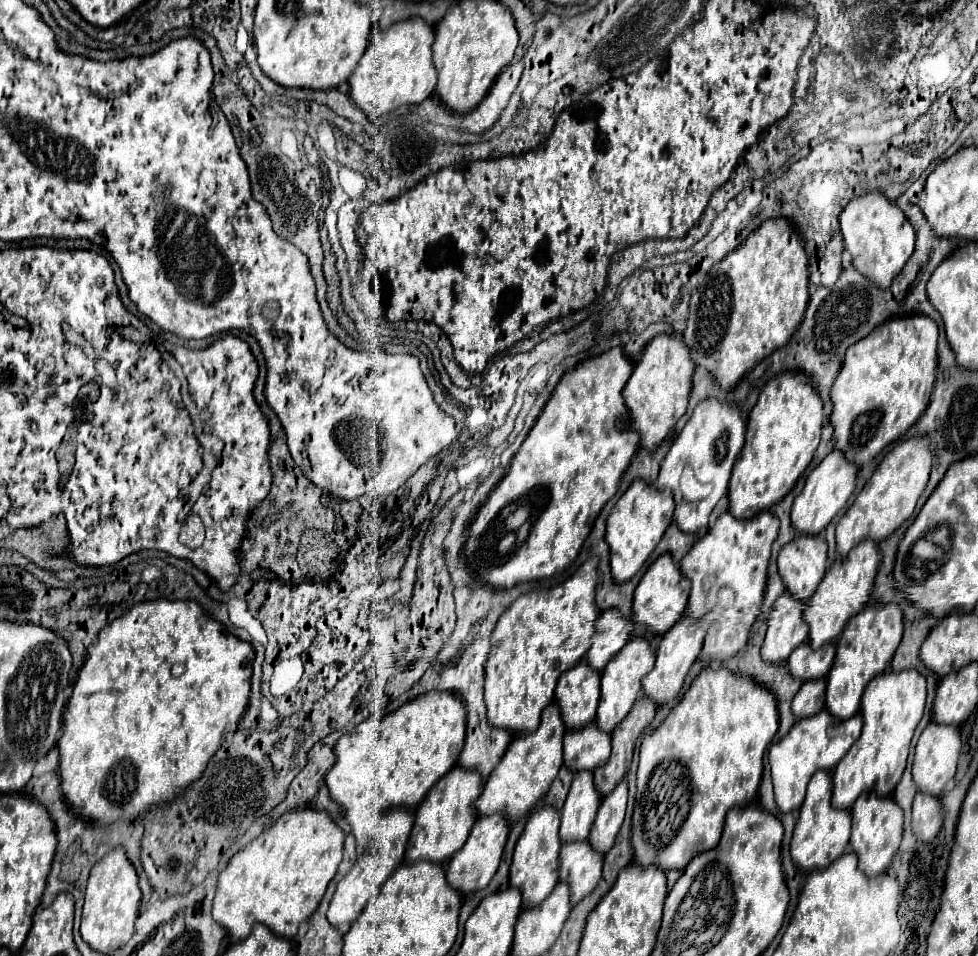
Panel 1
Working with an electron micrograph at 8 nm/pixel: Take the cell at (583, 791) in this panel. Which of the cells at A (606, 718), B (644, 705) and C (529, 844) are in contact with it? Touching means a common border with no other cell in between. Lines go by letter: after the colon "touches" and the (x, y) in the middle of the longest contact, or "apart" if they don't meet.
A: apart
B: touches (594, 785)
C: touches (558, 829)

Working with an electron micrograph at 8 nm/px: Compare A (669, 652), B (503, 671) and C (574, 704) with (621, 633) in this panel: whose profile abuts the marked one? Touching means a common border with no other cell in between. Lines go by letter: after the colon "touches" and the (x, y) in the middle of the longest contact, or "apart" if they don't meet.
A: apart
B: touches (591, 637)
C: touches (591, 667)

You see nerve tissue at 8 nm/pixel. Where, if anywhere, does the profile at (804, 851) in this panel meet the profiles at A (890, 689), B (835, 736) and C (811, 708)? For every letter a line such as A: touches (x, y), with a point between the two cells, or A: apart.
A: touches (831, 797)
B: touches (807, 785)
C: apart

